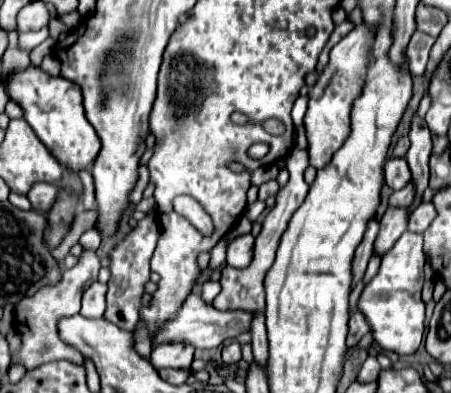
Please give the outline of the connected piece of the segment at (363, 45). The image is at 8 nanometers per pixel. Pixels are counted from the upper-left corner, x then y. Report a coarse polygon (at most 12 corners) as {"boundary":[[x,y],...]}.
{"boundary":[[357,25],[309,89],[305,131],[315,169],[349,135],[373,29]]}

